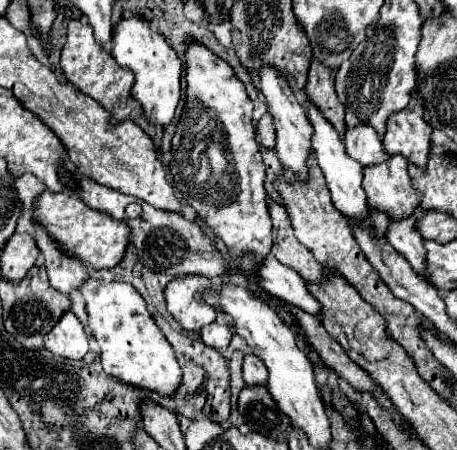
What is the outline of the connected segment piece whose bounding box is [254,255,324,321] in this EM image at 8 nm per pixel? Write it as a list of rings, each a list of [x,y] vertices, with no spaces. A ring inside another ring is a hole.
[[[268,255],[266,263],[262,263],[262,267],[254,267],[254,275],[258,279],[258,285],[262,285],[266,291],[270,291],[270,295],[284,299],[290,305],[294,305],[322,321],[322,317],[324,317],[322,305],[318,303],[318,299],[314,299],[308,283],[294,269],[278,263],[278,259]]]

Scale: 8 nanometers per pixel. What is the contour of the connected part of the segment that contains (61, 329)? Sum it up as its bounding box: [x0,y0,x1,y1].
[44,311,88,359]

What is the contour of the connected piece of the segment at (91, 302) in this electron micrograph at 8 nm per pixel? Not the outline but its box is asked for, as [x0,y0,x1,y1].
[82,277,182,397]

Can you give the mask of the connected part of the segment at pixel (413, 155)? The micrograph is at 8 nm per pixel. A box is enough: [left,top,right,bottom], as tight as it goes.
[382,109,432,167]

